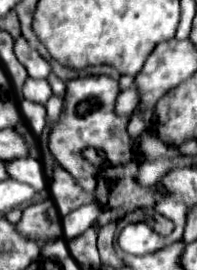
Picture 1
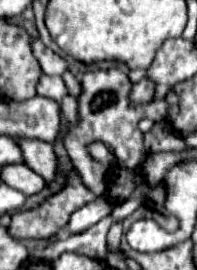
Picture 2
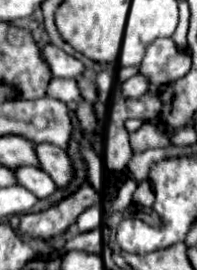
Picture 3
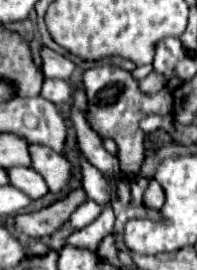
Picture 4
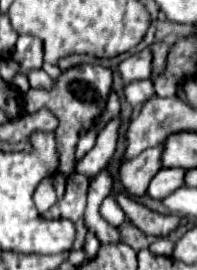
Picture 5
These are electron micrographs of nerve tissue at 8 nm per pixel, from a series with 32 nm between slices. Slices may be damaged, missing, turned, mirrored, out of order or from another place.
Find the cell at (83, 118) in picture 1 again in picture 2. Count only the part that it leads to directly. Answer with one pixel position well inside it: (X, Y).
(106, 114)

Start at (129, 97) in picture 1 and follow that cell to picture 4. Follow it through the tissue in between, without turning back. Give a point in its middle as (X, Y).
(153, 83)

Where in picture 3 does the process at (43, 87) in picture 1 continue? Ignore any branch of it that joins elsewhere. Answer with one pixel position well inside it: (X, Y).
(65, 91)

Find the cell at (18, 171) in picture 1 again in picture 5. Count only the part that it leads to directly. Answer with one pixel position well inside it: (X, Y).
(164, 182)

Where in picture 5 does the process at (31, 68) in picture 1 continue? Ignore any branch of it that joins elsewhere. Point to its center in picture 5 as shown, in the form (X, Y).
(136, 67)

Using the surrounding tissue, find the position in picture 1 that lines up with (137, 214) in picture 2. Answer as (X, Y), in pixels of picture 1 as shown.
(128, 218)

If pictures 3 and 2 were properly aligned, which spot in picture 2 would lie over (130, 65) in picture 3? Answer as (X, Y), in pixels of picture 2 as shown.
(142, 66)

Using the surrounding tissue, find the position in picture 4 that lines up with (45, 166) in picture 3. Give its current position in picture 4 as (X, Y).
(35, 165)

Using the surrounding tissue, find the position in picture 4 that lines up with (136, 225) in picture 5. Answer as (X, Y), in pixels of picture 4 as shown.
(60, 225)

